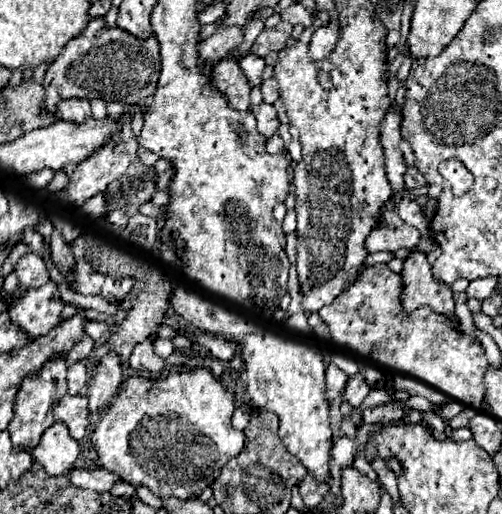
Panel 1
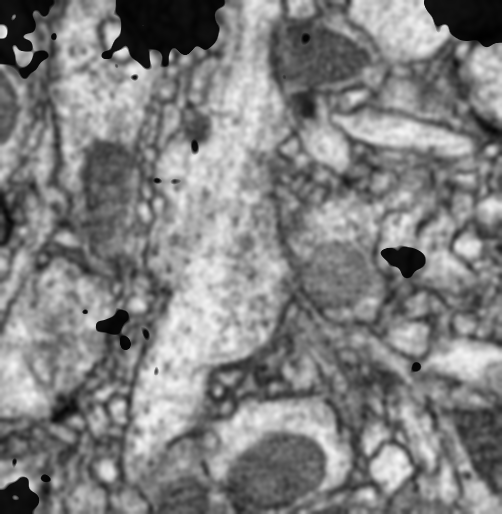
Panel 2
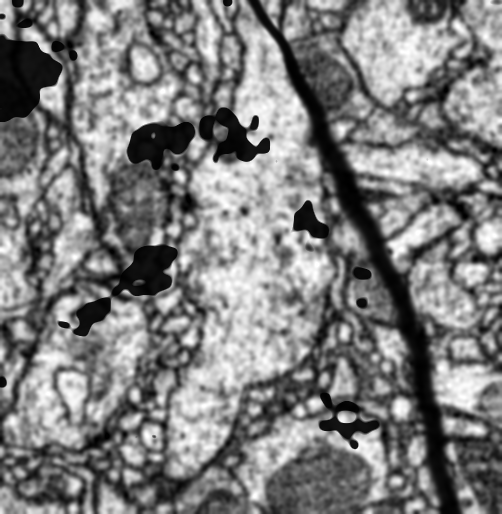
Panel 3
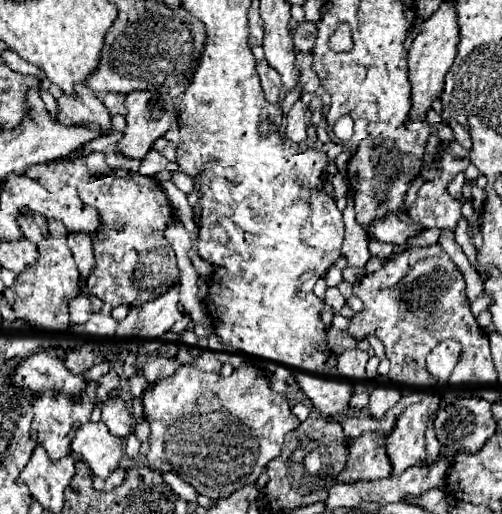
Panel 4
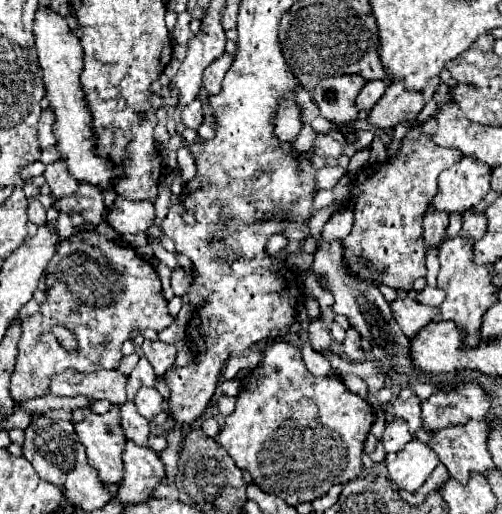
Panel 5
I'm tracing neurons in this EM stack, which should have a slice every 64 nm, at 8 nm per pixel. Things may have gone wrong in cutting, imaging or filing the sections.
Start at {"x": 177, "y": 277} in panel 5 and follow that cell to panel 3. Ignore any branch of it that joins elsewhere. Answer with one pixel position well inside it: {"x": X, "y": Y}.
{"x": 174, "y": 325}

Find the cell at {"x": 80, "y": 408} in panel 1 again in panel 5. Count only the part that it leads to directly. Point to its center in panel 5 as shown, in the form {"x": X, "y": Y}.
{"x": 395, "y": 434}

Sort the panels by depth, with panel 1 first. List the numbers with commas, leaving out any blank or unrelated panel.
1, 2, 3, 4, 5

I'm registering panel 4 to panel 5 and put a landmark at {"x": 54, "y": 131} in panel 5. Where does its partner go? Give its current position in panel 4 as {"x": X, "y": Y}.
{"x": 459, "y": 135}

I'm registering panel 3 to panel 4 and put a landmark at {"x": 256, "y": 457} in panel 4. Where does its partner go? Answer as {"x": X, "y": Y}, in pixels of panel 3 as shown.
{"x": 270, "y": 500}

